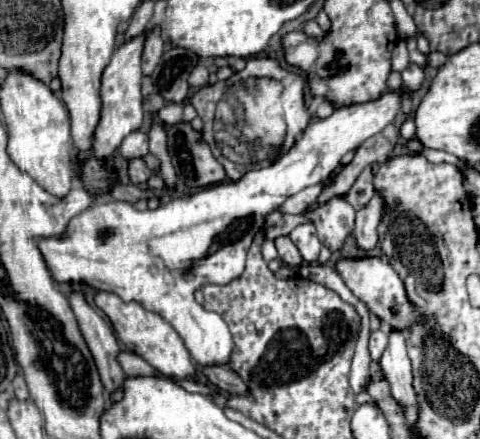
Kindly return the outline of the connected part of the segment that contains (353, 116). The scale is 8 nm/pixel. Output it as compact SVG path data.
M389 91L383 93L377 101L363 103L363 105L351 105L345 109L335 109L333 115L327 119L315 119L311 121L303 135L295 141L295 145L279 157L273 165L265 169L255 169L245 173L239 181L223 181L217 185L211 185L191 197L179 197L171 199L169 203L161 203L157 209L135 209L129 201L95 201L87 211L73 217L67 225L67 231L61 237L47 237L37 239L37 245L45 257L45 263L51 271L51 277L57 283L85 283L93 289L107 291L119 295L123 301L137 301L147 311L161 313L165 321L173 325L173 329L183 337L191 357L197 365L225 365L229 363L233 339L231 333L217 313L207 313L199 303L195 301L193 293L199 289L205 281L225 285L239 277L245 269L245 257L247 251L259 233L259 229L265 223L265 217L279 209L287 197L299 193L305 187L317 185L323 179L333 173L333 169L339 165L341 157L353 149L357 149L365 139L379 133L385 125L389 125L397 111L401 107L401 91Z

